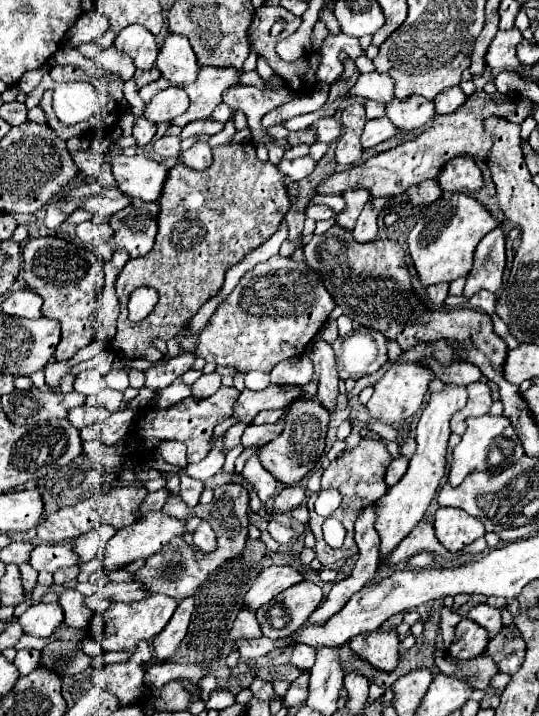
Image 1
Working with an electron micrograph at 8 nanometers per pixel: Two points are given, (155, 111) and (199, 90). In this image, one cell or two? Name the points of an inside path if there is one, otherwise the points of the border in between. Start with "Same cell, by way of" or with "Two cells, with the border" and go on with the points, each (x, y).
Two cells, with the border (170, 123), (173, 118), (183, 114), (190, 106), (190, 100), (184, 87)

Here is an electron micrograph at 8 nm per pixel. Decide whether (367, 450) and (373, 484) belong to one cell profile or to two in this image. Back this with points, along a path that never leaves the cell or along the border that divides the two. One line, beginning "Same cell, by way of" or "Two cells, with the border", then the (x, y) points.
Same cell, by way of (367, 467)

